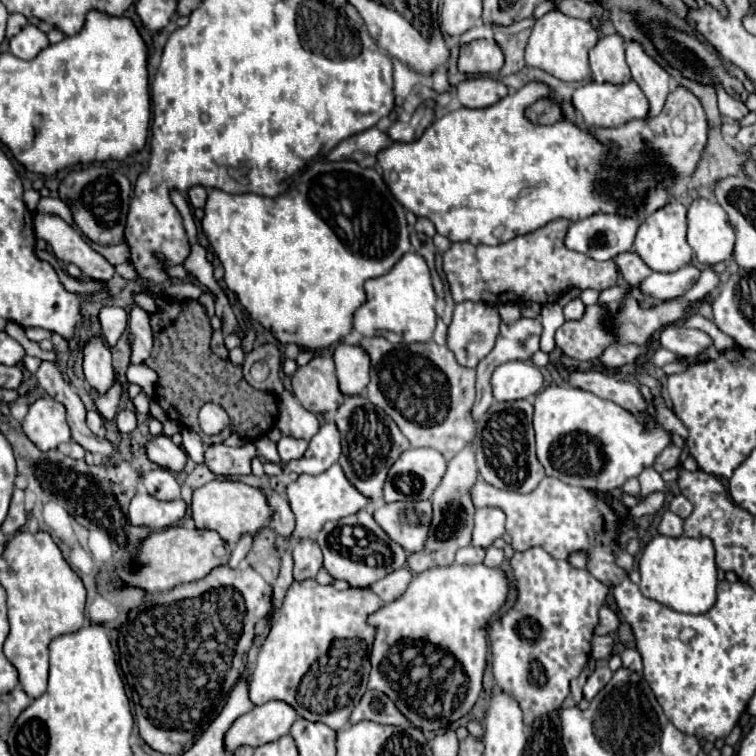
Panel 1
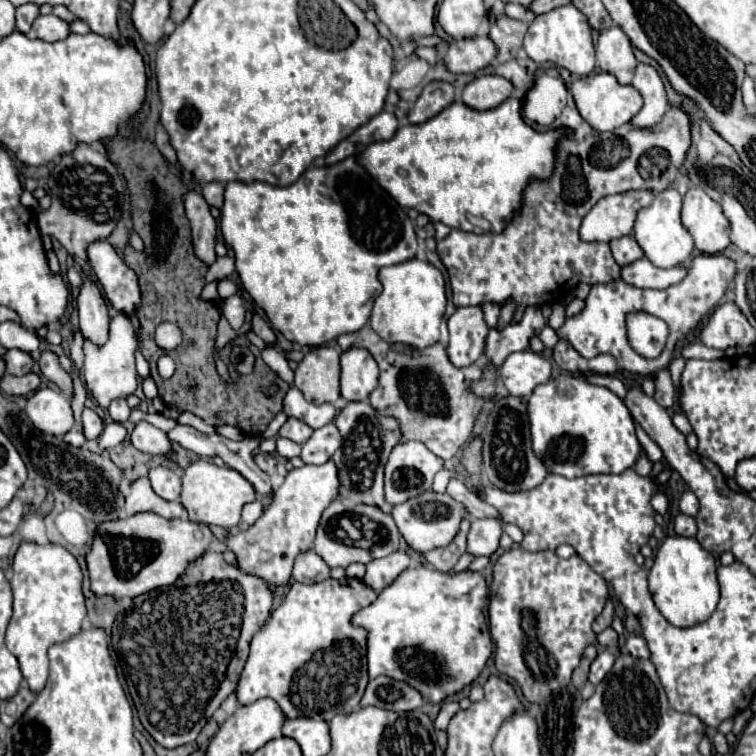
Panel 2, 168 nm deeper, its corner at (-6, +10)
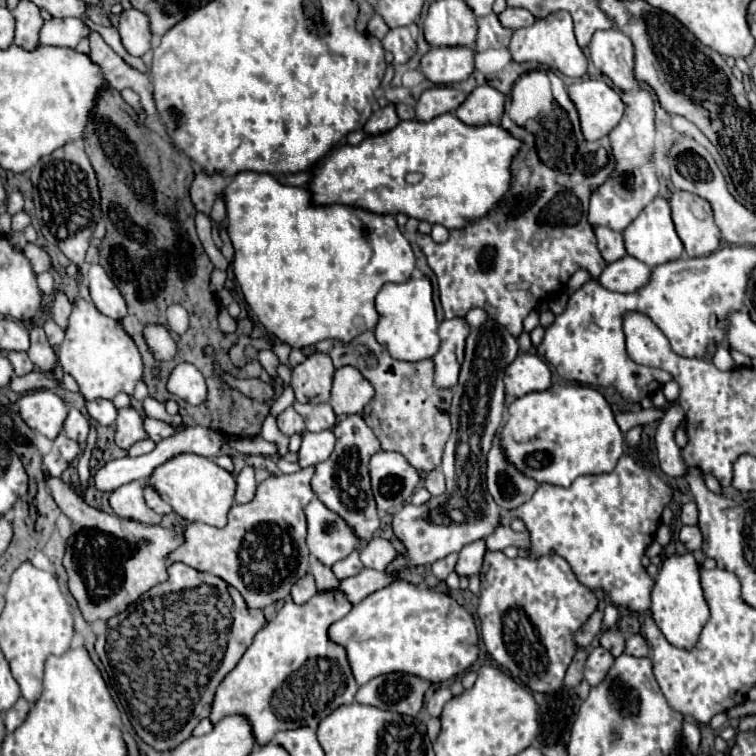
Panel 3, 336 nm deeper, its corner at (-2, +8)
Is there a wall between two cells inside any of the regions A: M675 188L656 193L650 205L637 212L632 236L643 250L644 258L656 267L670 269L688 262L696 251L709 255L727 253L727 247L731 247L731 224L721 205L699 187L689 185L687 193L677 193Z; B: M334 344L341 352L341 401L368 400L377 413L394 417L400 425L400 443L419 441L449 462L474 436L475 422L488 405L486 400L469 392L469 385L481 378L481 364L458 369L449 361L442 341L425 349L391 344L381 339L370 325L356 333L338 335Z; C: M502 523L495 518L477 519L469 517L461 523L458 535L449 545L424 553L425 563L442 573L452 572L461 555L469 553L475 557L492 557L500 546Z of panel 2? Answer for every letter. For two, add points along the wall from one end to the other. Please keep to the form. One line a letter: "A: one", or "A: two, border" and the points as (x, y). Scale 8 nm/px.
A: two, border (683, 193), (680, 220), (692, 238), (695, 251)
B: two, border (341, 353), (348, 346), (364, 348), (376, 363), (379, 372), (377, 384), (368, 399)
C: two, border (471, 519), (466, 533), (466, 552)

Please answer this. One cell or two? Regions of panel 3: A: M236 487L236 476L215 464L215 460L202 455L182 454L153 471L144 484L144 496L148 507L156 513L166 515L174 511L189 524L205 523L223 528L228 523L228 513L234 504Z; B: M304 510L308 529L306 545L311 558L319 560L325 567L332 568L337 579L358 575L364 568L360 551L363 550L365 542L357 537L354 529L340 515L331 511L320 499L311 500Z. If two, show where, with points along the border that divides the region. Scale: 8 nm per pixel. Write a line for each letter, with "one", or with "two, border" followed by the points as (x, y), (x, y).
A: two, border (147, 483), (157, 491), (172, 510)
B: two, border (359, 552), (353, 551), (338, 561), (332, 568)

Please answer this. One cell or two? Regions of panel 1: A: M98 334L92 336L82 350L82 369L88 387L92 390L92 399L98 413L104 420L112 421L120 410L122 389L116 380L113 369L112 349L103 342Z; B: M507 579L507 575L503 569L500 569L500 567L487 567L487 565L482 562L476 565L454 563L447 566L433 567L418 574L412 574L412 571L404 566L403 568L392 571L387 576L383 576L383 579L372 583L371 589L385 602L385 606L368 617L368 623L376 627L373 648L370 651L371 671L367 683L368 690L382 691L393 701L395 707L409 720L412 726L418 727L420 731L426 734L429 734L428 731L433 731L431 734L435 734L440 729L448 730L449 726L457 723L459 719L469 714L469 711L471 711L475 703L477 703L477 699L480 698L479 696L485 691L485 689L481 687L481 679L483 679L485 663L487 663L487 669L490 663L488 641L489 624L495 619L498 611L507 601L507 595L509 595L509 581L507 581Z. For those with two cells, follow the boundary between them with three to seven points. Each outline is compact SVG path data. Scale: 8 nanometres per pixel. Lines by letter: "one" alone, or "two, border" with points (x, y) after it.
A: two, border (116, 380), (103, 394), (92, 392)
B: two, border (414, 574), (403, 593), (395, 600), (385, 604)

